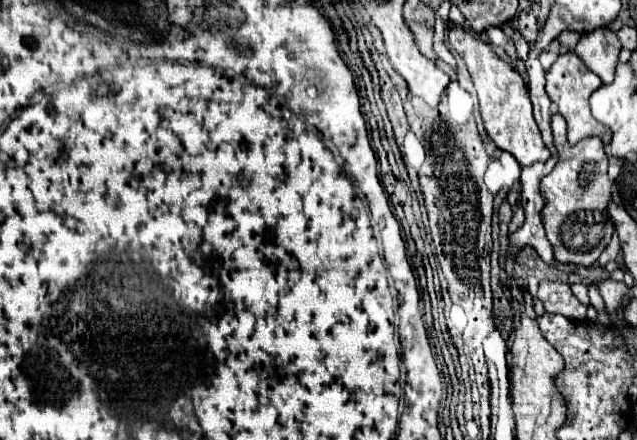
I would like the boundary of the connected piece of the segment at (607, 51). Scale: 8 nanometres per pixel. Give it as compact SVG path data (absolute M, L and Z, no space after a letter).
M607 27L585 33L575 47L575 53L583 59L583 63L595 75L601 77L603 83L613 81L619 51L621 51L621 43L619 43L617 35Z

